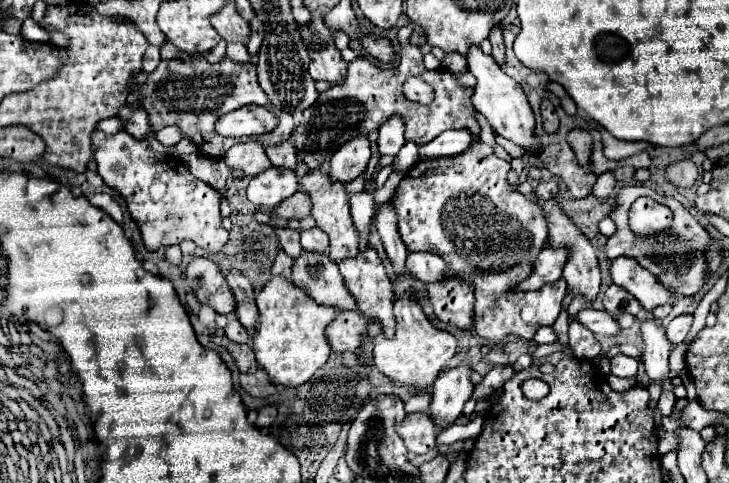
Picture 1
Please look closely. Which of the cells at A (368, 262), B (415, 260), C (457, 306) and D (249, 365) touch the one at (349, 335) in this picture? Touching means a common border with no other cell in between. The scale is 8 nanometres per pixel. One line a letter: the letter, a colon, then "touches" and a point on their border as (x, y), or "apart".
A: touches (367, 316)
B: apart
C: apart
D: apart

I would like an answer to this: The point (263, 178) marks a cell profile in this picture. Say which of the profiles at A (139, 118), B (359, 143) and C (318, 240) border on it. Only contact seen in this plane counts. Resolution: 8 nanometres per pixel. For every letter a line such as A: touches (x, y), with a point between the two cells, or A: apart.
A: apart
B: apart
C: apart

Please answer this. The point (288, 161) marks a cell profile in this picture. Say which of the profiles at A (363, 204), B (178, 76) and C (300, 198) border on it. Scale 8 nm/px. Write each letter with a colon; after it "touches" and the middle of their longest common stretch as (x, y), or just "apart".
A: apart
B: touches (278, 144)
C: apart

